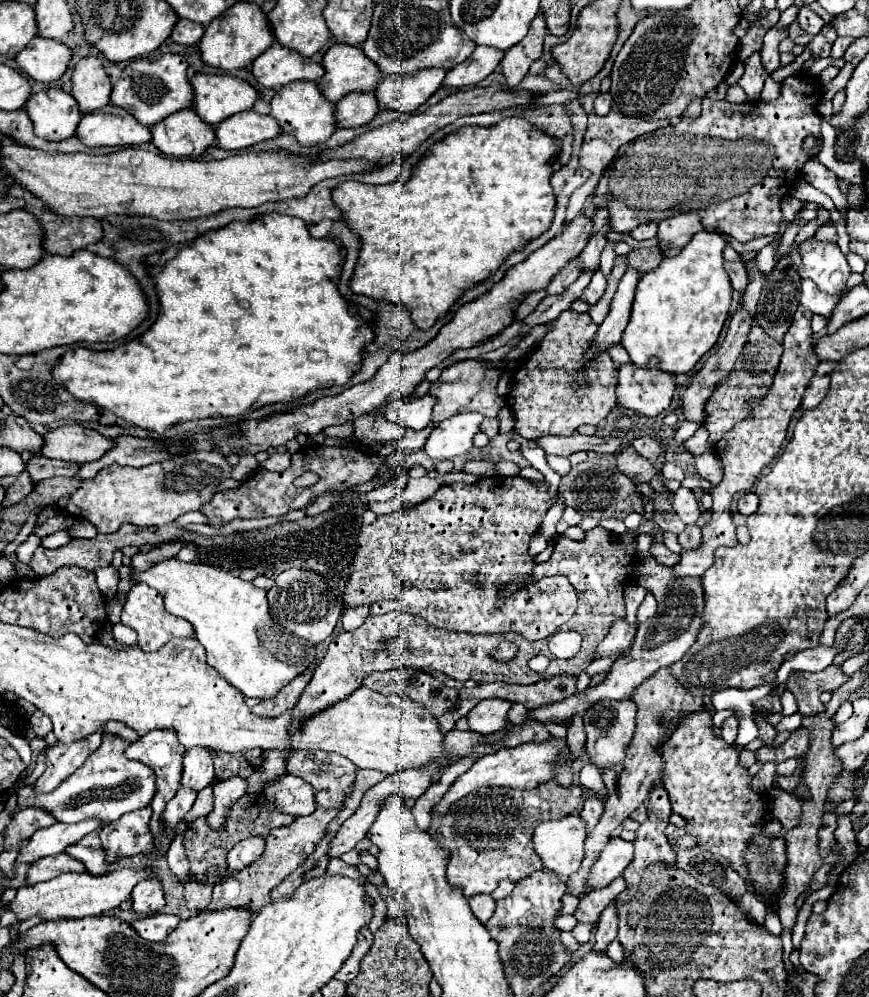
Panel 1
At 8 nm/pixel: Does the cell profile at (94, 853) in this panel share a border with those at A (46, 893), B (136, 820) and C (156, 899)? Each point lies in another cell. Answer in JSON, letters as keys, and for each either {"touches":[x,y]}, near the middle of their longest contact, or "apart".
{"A":{"touches":[96,875]},"B":{"touches":[103,849]},"C":"apart"}

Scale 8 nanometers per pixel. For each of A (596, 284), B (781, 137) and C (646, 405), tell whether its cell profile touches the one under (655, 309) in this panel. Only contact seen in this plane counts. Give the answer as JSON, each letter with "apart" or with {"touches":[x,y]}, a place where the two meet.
{"A":"apart","B":{"touches":[714,230]},"C":{"touches":[663,371]}}

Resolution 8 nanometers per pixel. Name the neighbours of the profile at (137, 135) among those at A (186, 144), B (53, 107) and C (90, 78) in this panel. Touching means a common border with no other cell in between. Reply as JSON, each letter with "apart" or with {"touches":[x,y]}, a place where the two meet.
{"A":{"touches":[151,134]},"B":{"touches":[78,124]},"C":{"touches":[96,110]}}

